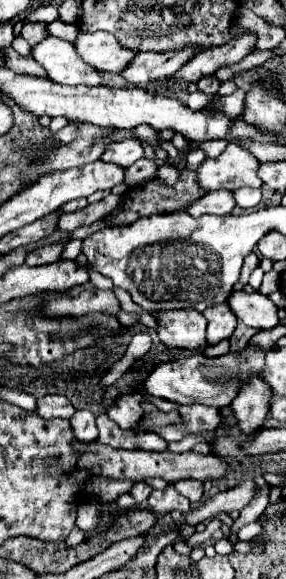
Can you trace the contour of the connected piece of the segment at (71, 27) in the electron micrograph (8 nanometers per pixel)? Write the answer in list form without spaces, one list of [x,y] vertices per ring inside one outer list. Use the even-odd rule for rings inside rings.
[[[56,20],[52,24],[48,24],[48,32],[52,36],[58,36],[58,38],[64,38],[68,42],[74,42],[78,36],[80,36],[80,28],[76,22],[62,22],[62,20]]]

